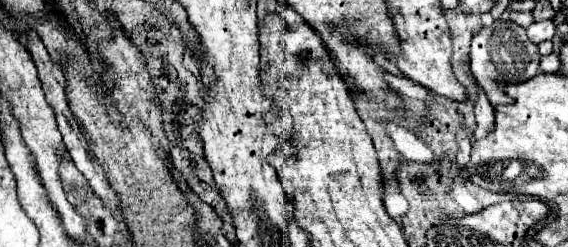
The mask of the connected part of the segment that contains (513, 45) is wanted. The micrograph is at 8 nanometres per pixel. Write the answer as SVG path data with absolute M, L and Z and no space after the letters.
M498 19L492 27L482 27L474 37L472 37L472 47L470 47L470 59L472 59L472 75L474 75L474 79L476 79L476 83L486 91L486 95L488 95L488 99L490 99L490 103L492 103L492 107L498 107L498 105L502 105L502 103L506 103L506 101L512 101L512 99L508 99L508 95L504 95L504 91L500 89L500 83L520 83L520 81L528 81L532 75L538 75L540 73L540 69L538 69L538 63L540 63L540 53L538 53L538 45L534 45L530 39L528 39L528 35L526 35L526 29L522 29L520 25L516 25L516 23L512 23L512 21L508 21L508 19Z

